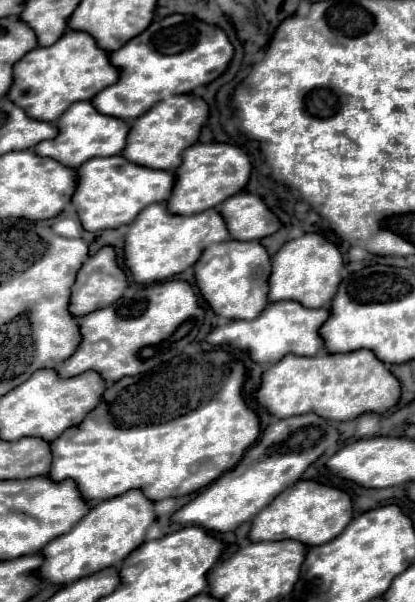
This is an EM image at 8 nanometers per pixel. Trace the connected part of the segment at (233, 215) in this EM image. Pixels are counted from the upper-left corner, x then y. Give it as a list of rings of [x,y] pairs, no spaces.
[[[241,192],[239,196],[231,196],[231,200],[223,202],[221,216],[227,220],[227,228],[231,232],[231,238],[235,240],[261,240],[265,236],[275,234],[281,228],[281,220],[277,218],[277,214],[257,194]]]

